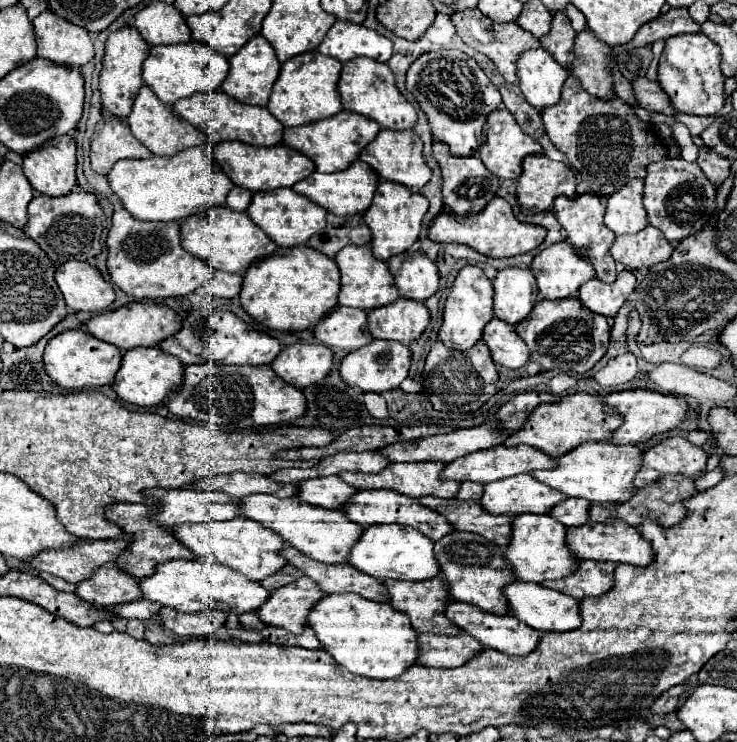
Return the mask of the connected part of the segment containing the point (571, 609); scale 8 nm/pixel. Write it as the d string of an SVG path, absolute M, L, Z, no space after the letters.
M513 581L507 587L503 587L503 595L507 599L509 613L537 631L571 631L571 629L577 629L581 625L579 601L571 599L569 595L563 595L559 591L547 589L539 583Z

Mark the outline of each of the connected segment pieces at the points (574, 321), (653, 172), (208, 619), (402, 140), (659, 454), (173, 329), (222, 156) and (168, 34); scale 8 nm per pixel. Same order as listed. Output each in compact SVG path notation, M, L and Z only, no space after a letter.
M575 297L555 299L555 301L543 299L533 307L531 315L527 315L527 319L519 321L515 327L517 327L517 333L523 337L523 341L531 349L531 361L537 361L543 371L553 369L553 371L563 371L563 373L585 373L605 355L607 345L609 345L607 317L595 315L593 311L587 311L587 307L583 307L579 303L579 299L575 299Z
M665 157L647 167L643 205L649 215L649 223L661 229L665 239L677 243L687 235L703 229L709 215L715 211L715 191L717 187L699 171L697 163L689 163L681 157Z
M163 607L159 611L161 621L169 631L179 637L213 637L213 633L225 623L225 611L199 611L199 613L179 613L175 609Z
M381 129L379 135L363 149L359 159L365 161L371 169L375 169L381 179L395 181L405 187L419 187L421 189L431 179L431 169L427 167L427 163L423 159L423 141L411 129L405 129L405 131Z
M683 437L665 439L643 451L643 463L635 475L635 485L645 487L663 475L687 475L695 479L705 469L707 453Z
M129 303L125 307L101 313L87 321L87 331L93 337L107 341L119 347L121 351L127 351L133 347L155 347L159 341L167 339L169 335L175 335L179 327L181 327L179 317L163 303Z
M223 141L213 147L213 159L225 171L225 175L243 189L249 191L267 191L279 187L293 187L297 181L309 177L315 171L315 165L307 155L289 149L285 145L275 147L253 147L239 141Z
M149 3L135 15L135 29L149 45L171 45L191 41L185 17L167 3Z

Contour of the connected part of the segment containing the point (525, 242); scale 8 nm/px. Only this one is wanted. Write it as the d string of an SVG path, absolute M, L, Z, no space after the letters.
M495 197L479 215L471 217L457 217L453 213L441 213L435 217L435 221L429 227L429 239L435 243L461 243L467 245L487 257L503 259L503 257L515 257L521 253L527 253L535 247L539 247L545 239L543 227L539 225L527 225L515 219L511 205L503 197Z

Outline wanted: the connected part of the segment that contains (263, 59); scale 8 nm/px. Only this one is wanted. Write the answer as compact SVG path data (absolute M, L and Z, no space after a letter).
M257 35L241 51L237 51L233 57L229 57L229 75L223 81L221 89L241 103L267 105L273 83L277 81L279 69L281 69L281 63L279 63L273 47L267 43L267 39L263 39L263 35Z

